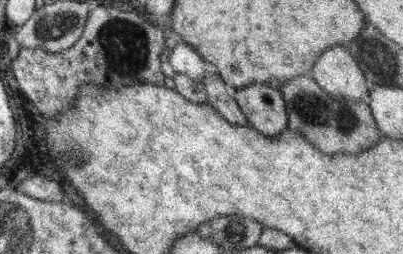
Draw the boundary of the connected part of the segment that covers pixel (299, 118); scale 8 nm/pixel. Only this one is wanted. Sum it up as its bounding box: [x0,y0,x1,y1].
[279,75,383,154]

